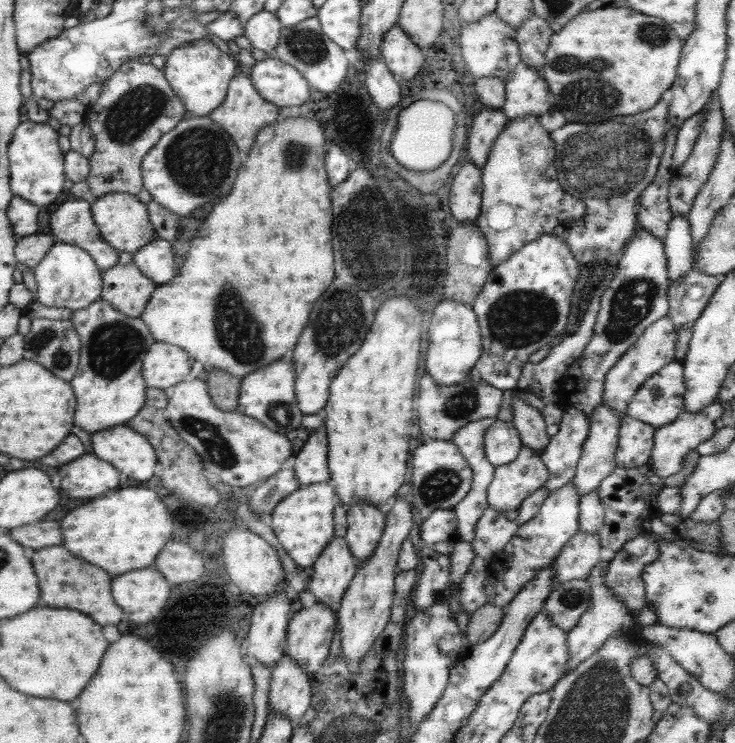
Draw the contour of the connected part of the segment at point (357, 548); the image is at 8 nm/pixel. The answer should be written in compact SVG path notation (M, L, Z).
M360 502L347 509L347 533L345 540L352 552L356 556L357 564L366 563L384 532L385 518L379 508Z

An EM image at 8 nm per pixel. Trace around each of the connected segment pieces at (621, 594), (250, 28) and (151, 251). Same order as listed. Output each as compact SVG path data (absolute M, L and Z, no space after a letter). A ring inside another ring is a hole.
M645 535L637 538L634 541L628 541L624 546L616 552L615 556L609 562L606 568L605 582L607 586L617 595L619 600L622 600L626 607L629 609L629 614L632 618L635 618L633 614L637 614L637 611L644 605L648 604L646 601L645 584L643 582L643 571L646 565L653 563L654 560L660 557L660 550L656 548L655 541L651 536Z
M264 10L248 20L244 35L250 40L252 48L258 48L271 55L278 45L282 29L280 19L274 13Z
M155 237L152 242L140 248L133 258L136 268L150 278L156 286L168 284L176 277L174 272L174 254L168 240Z

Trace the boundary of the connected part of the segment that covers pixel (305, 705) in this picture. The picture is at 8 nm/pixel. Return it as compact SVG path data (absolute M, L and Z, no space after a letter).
M284 656L271 668L269 712L280 714L294 725L310 709L311 675L306 674L292 658Z

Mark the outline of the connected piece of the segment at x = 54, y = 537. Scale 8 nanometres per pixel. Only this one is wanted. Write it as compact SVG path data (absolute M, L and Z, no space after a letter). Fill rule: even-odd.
M42 520L38 524L30 523L20 526L20 528L10 528L8 535L12 540L20 543L28 552L64 542L62 528L60 528L58 520L52 520L52 522Z

